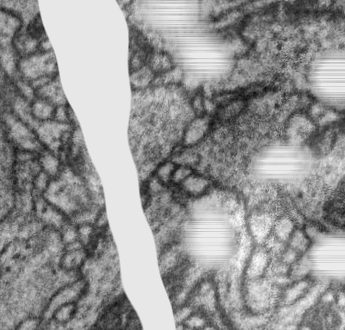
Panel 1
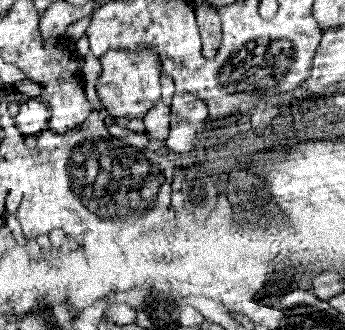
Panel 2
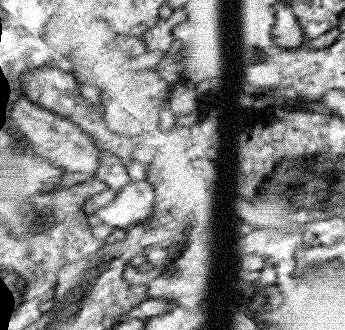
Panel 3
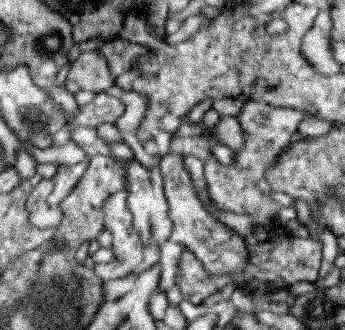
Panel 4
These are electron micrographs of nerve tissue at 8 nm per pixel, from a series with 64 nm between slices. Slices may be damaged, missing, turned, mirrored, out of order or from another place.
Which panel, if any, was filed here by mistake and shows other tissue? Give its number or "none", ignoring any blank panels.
2

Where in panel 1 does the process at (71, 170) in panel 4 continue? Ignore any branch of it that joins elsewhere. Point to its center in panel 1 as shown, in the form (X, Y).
(68, 195)

